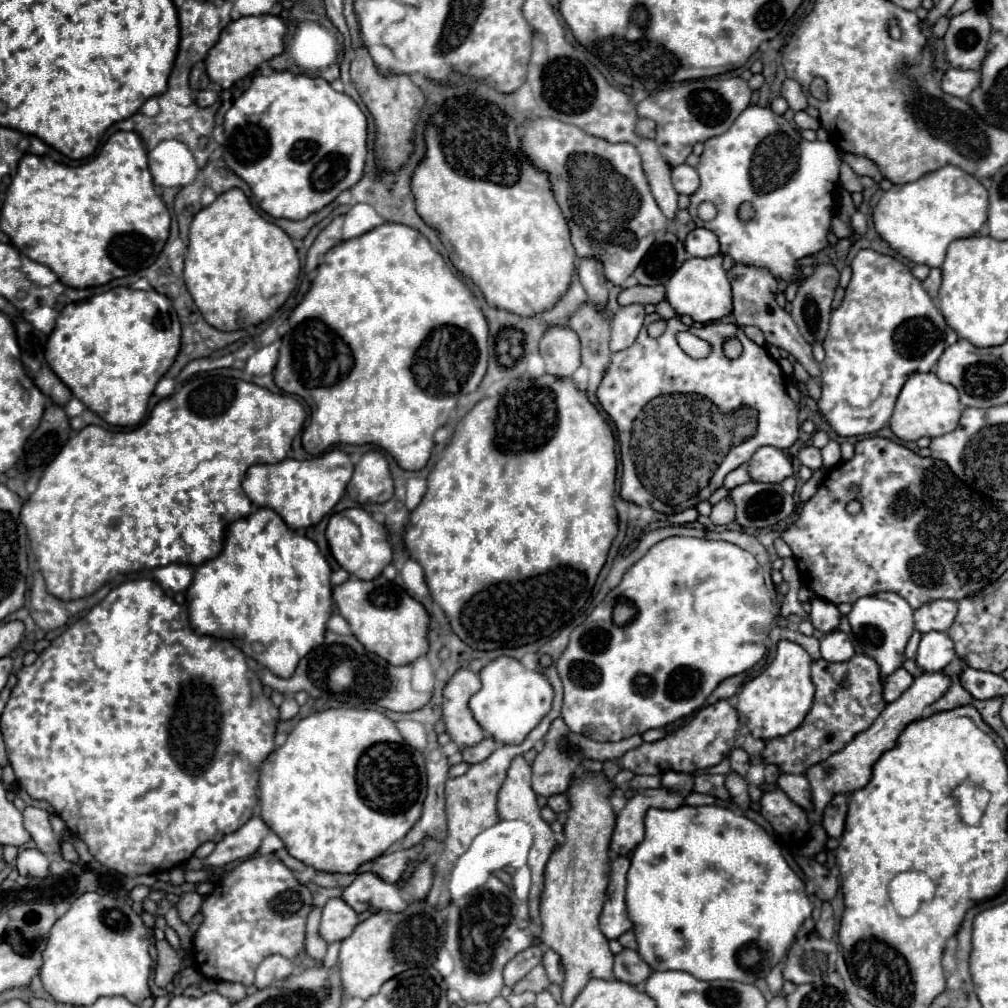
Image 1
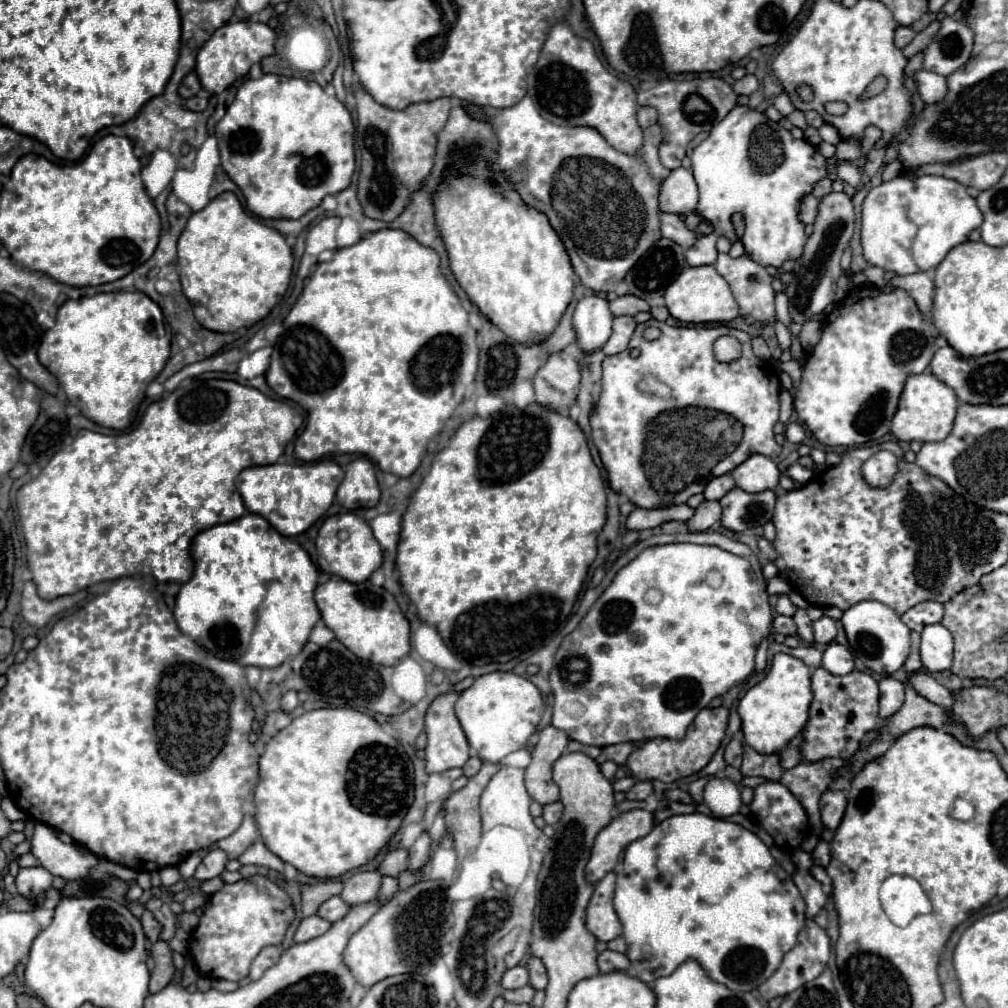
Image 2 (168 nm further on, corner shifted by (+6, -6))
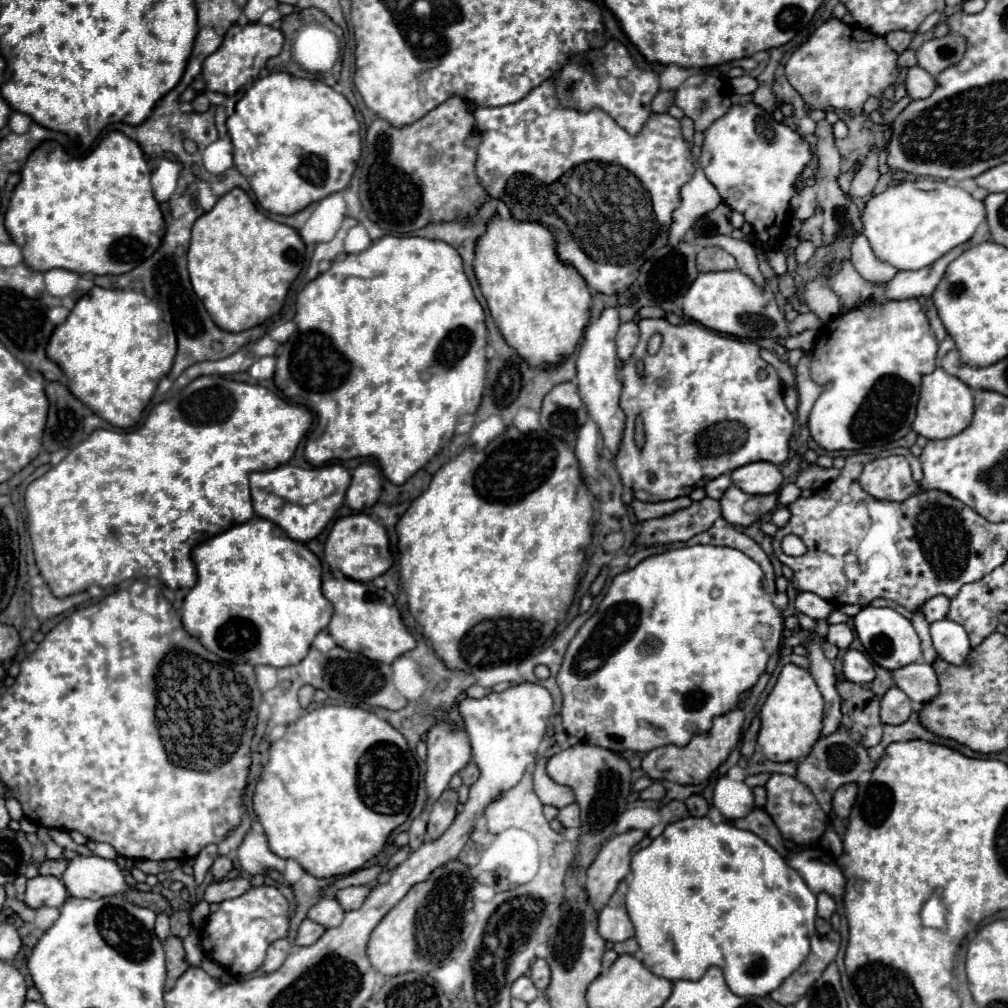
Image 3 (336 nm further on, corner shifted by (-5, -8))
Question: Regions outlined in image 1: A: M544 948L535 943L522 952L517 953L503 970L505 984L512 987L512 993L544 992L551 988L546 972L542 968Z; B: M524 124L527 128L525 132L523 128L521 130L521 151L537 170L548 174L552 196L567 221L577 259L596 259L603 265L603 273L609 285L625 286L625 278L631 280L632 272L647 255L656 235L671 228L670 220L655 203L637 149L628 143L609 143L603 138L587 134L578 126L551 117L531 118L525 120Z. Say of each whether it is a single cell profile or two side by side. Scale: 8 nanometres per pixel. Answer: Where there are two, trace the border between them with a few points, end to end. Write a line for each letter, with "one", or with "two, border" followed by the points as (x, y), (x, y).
A: two, border (541, 965), (537, 964), (511, 986)
B: one

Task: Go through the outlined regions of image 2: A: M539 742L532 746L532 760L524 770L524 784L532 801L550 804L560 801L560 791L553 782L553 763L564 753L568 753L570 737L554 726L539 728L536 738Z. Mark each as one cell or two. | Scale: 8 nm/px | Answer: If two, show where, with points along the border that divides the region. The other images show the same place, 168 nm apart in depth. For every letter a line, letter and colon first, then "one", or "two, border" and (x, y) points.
A: one

